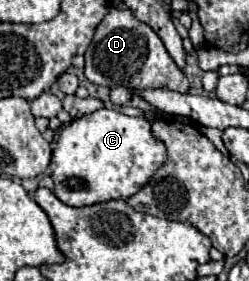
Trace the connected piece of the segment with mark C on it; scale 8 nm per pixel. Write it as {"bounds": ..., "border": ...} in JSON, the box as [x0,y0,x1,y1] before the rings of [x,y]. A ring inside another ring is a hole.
{"bounds":[50,108,166,206],"border":[[[100,108],[58,130],[50,162],[54,194],[68,206],[90,206],[114,198],[126,200],[152,178],[164,160],[166,148],[152,136],[150,122]]]}

